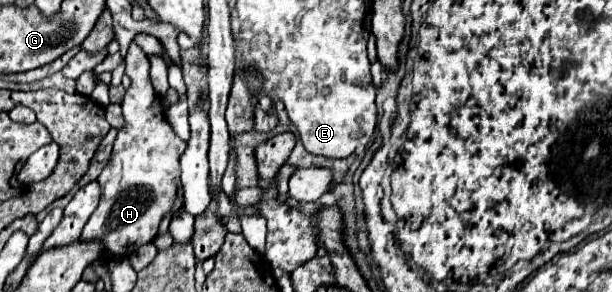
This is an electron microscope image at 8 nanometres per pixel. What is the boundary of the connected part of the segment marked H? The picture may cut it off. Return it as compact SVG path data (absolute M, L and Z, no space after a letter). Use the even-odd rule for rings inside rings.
M136 43L130 45L126 55L126 75L132 79L132 85L122 99L124 127L118 129L112 161L98 177L102 187L100 205L80 237L82 241L104 241L106 251L118 257L132 255L142 245L154 241L162 217L180 207L178 155L186 149L186 141L182 141L166 121L162 99L158 99L150 83L150 61Z

